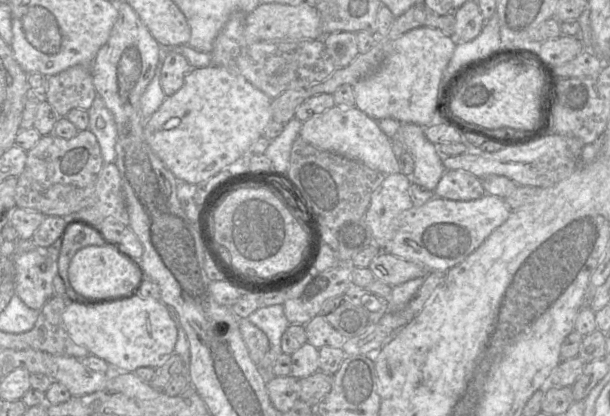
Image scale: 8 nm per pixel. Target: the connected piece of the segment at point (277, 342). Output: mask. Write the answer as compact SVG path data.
M283 305L260 307L247 319L262 330L268 338L269 350L261 361L259 369L269 377L273 365L283 353L281 338L290 323L285 316Z

